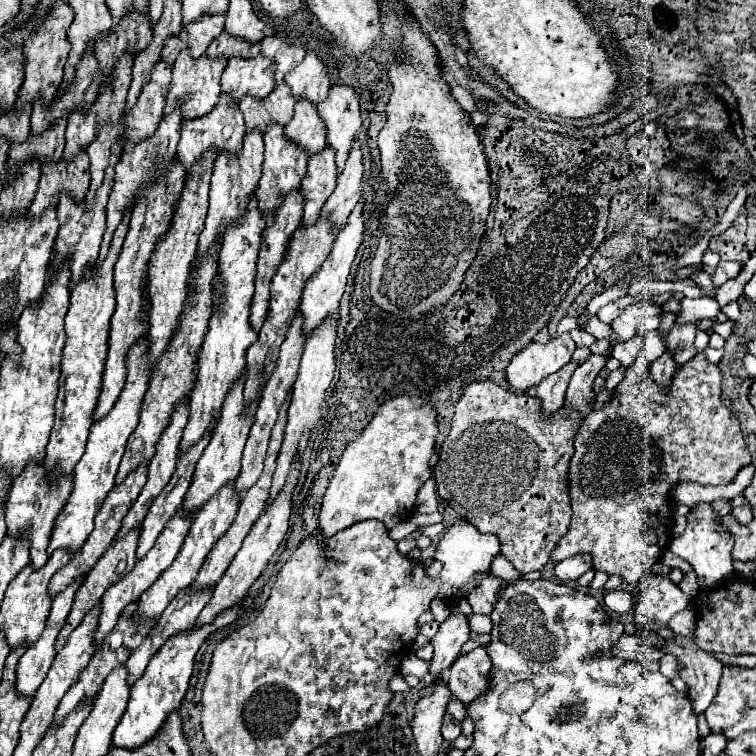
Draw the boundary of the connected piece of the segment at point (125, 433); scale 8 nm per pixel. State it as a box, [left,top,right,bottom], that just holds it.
[47,334,149,554]

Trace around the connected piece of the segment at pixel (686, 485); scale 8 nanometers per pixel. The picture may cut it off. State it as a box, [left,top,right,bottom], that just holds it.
[672,464,755,508]

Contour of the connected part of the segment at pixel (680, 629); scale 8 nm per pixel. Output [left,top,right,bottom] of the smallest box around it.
[669,608,695,640]

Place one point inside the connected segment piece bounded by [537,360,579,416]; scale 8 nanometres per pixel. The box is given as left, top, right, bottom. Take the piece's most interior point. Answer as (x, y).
(551, 390)

